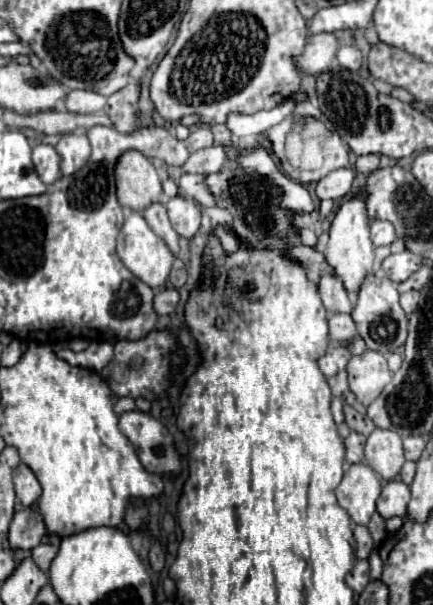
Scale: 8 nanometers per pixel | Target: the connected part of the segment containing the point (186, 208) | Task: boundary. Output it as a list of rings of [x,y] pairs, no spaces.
[[[183,195],[169,199],[167,213],[169,213],[169,221],[173,223],[173,229],[181,237],[185,237],[185,239],[195,237],[195,233],[199,231],[199,225],[201,225],[201,209],[193,199],[183,197]]]

